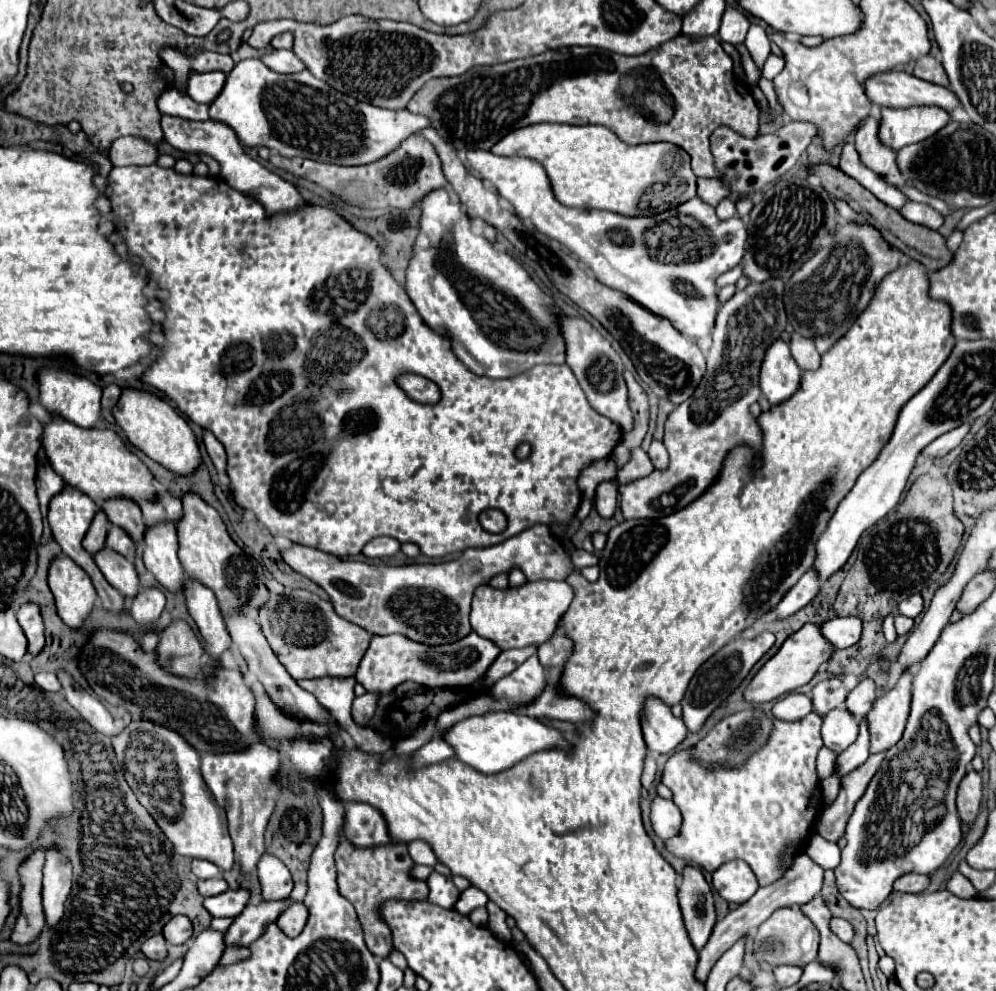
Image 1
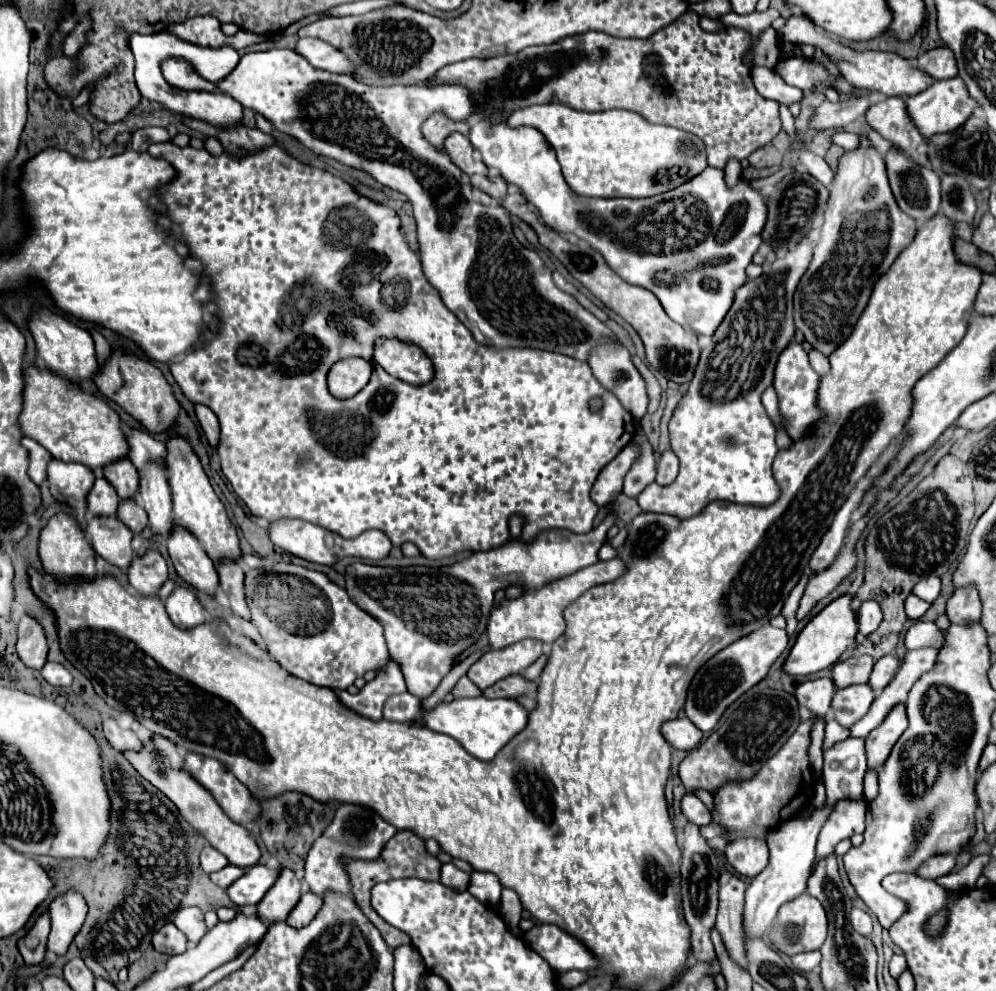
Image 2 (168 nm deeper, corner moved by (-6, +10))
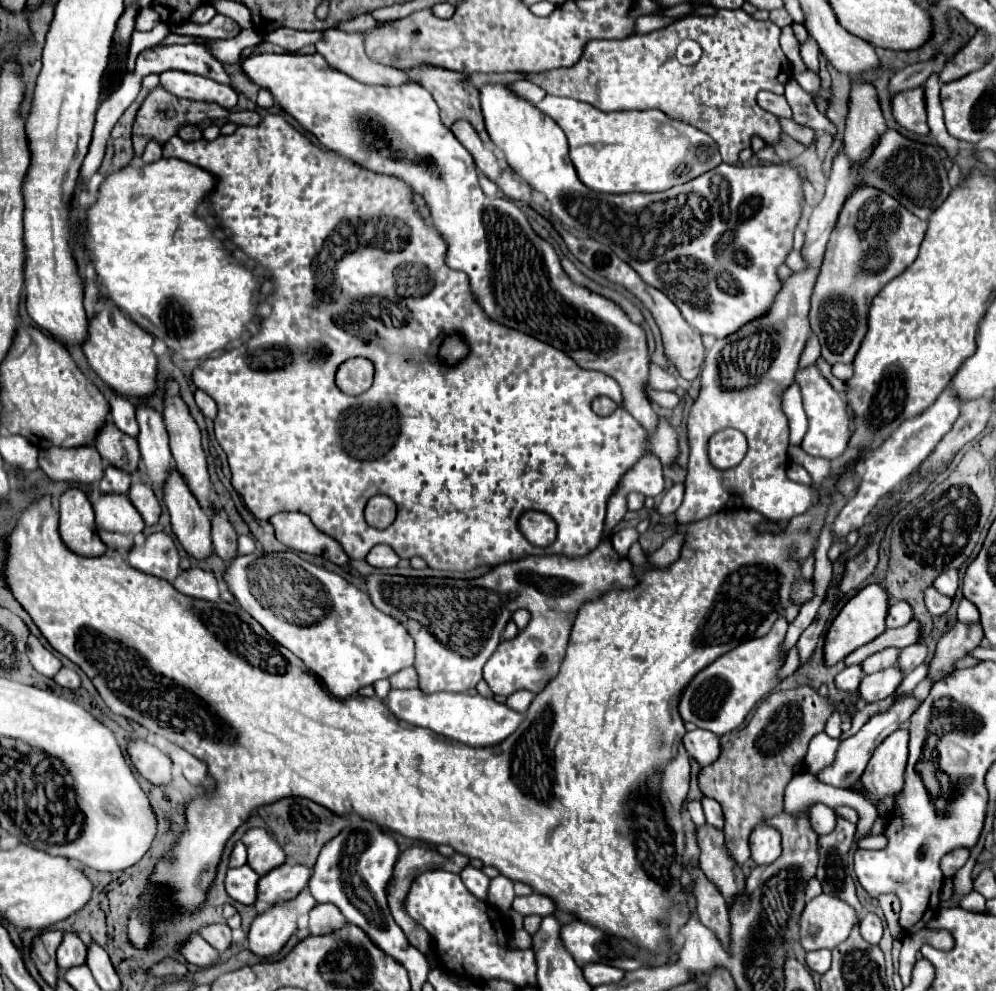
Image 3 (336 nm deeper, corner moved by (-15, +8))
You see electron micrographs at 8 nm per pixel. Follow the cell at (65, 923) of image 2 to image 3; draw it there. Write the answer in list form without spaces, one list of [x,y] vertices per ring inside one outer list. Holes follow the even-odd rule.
[[[66,932],[62,944],[58,946],[56,956],[58,956],[58,966],[62,968],[80,966],[86,962],[86,946],[74,932]]]

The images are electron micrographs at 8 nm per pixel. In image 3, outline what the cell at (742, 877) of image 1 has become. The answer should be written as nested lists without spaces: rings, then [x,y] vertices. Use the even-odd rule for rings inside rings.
[[[756,826],[750,834],[750,852],[756,866],[772,864],[782,852],[778,830],[770,826]]]

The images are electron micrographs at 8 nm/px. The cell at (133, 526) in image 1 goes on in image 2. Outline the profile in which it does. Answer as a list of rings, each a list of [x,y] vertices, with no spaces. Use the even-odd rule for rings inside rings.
[[[117,460],[115,464],[107,464],[103,468],[103,476],[117,488],[119,498],[131,498],[139,486],[139,472],[131,464],[131,460]]]

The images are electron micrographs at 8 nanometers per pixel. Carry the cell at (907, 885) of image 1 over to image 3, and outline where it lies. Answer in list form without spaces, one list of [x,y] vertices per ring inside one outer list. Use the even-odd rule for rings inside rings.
[[[952,850],[952,852],[948,852],[948,854],[942,858],[942,862],[940,862],[942,874],[944,874],[946,878],[954,876],[954,874],[968,862],[968,858],[970,858],[970,850]]]

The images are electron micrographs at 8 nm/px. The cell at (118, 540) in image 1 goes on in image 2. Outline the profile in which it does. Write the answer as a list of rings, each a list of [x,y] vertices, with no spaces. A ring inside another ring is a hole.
[[[121,500],[117,508],[117,518],[135,534],[147,526],[147,512],[143,512],[143,506],[137,500]]]

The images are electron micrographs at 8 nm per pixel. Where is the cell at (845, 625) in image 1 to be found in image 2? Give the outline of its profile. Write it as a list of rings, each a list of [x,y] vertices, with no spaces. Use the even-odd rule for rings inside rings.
[[[875,600],[863,602],[863,606],[857,612],[859,612],[859,634],[861,636],[869,636],[883,622],[883,612]]]

